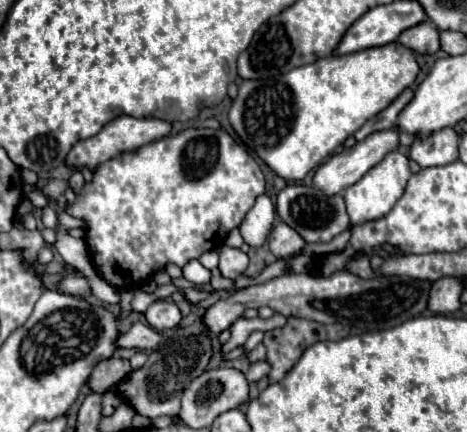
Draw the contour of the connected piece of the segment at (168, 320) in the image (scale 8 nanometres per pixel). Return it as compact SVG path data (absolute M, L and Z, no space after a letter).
M153 301L147 311L145 311L147 323L157 329L157 331L165 331L165 329L173 329L179 325L181 321L181 311L173 301Z

